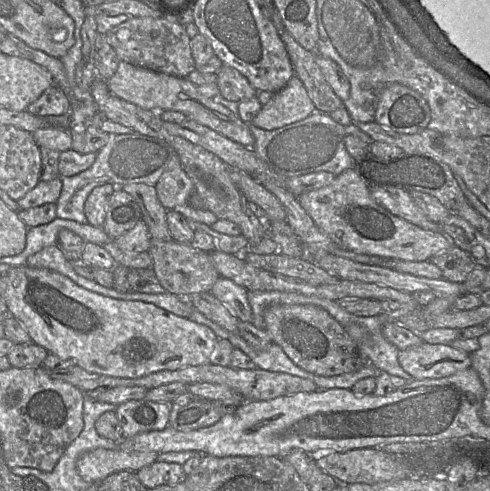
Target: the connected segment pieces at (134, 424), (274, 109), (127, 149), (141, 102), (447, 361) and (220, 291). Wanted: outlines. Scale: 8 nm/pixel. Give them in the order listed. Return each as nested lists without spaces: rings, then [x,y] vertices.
[[[146,399],[130,400],[117,405],[116,414],[123,430],[123,439],[140,433],[161,431],[169,426],[171,404]]]
[[[294,75],[288,84],[265,105],[262,105],[260,112],[252,120],[254,125],[264,130],[274,130],[283,126],[301,121],[316,112],[316,108],[308,96],[302,81]]]
[[[139,133],[109,135],[108,143],[97,152],[96,160],[90,168],[71,177],[60,177],[63,188],[56,202],[57,218],[87,224],[84,205],[95,187],[111,184],[121,188],[126,184],[137,183],[156,186],[165,171],[181,166],[177,152],[161,139]]]
[[[120,61],[115,74],[107,80],[107,85],[110,92],[122,100],[151,111],[181,112],[188,119],[194,120],[246,148],[253,149],[255,139],[249,124],[243,122],[238,115],[222,104],[201,95],[197,86],[187,78],[155,72]]]
[[[429,344],[399,350],[400,366],[414,380],[438,379],[471,367],[471,354],[451,345]]]
[[[218,278],[211,289],[213,294],[222,302],[239,321],[252,323],[252,309],[248,302],[249,291],[227,278]]]

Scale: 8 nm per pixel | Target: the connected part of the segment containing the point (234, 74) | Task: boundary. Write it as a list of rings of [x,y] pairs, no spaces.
[[[223,65],[216,76],[220,95],[228,101],[241,102],[258,94],[248,79],[234,68]]]

